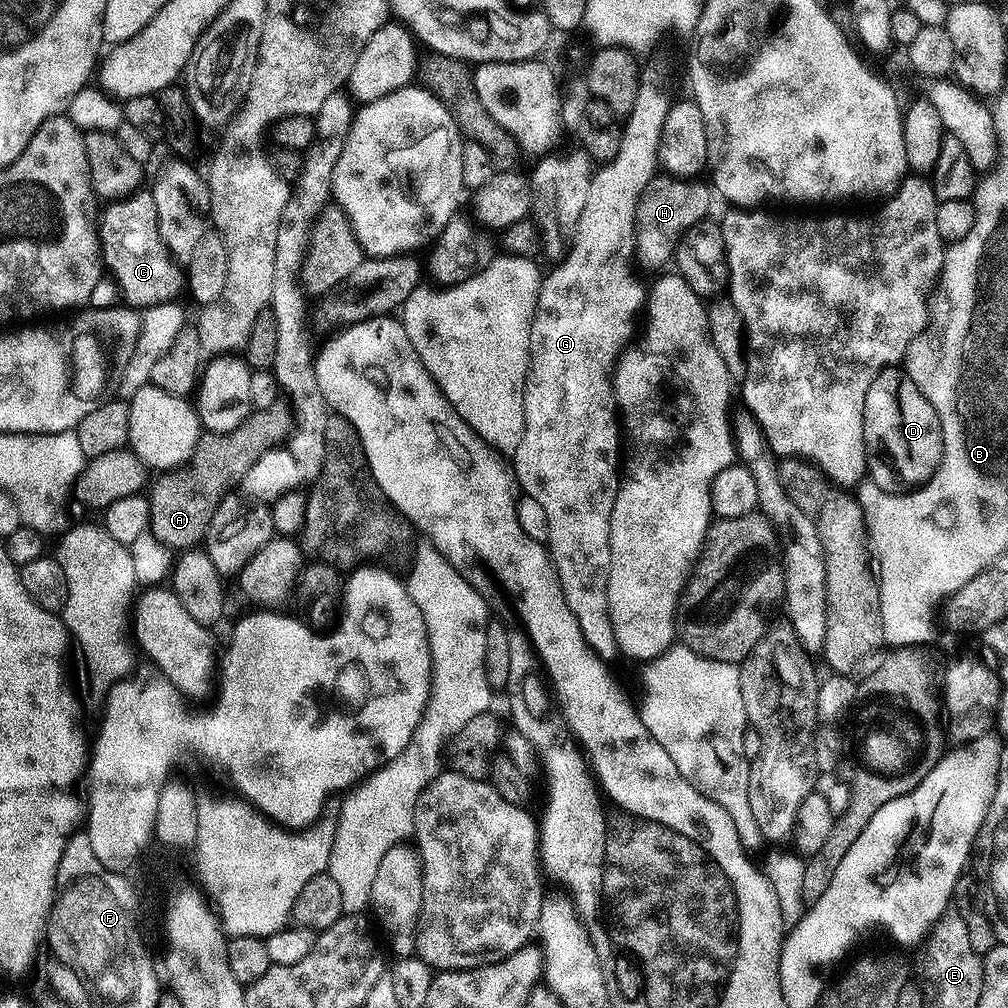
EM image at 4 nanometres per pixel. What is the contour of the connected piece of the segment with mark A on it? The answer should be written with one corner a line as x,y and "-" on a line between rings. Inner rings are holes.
277,402
270,410
253,411
242,426
234,430
201,439
185,476
164,474
156,485
151,485
150,535
169,550
195,549
207,536
210,522
224,497
239,489
246,474
250,474
250,466
254,466
262,454
287,441
293,427
293,409
287,403

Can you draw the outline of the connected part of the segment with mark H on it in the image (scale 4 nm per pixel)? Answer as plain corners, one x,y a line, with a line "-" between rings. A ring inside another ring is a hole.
667,174
657,175
647,192
640,199
636,211
636,247
639,255
652,268
660,268
671,261
676,254
676,245
681,236
699,224
709,219
714,192
707,183
700,178
681,178

